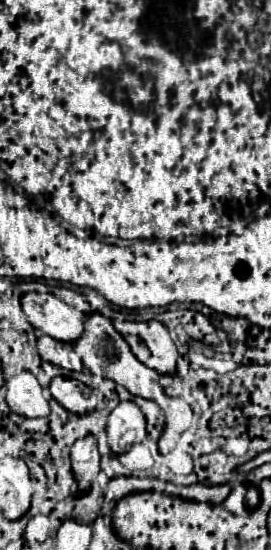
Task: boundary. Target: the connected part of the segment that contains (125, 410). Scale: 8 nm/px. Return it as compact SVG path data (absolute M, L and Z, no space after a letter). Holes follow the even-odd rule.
M120 402L108 418L108 440L106 446L112 454L122 456L130 450L132 444L140 444L148 440L148 432L146 432L146 420L142 418L142 414L138 412L138 408L132 402ZM126 432L134 434L134 440L130 444L122 442L122 436Z

